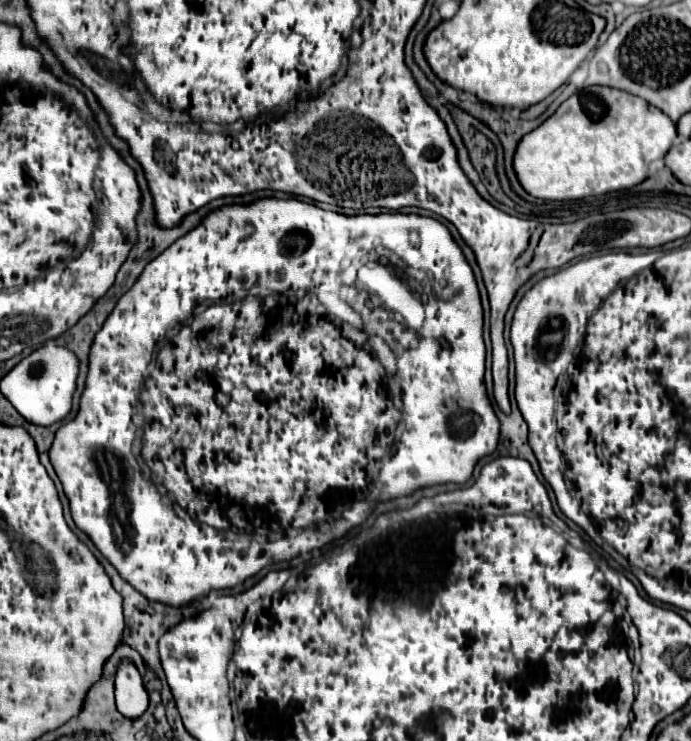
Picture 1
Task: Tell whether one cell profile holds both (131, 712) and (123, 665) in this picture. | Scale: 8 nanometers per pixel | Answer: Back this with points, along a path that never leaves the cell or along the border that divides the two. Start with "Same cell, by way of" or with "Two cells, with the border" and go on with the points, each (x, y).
Same cell, by way of (125, 683)

